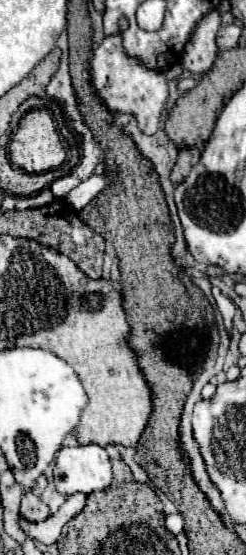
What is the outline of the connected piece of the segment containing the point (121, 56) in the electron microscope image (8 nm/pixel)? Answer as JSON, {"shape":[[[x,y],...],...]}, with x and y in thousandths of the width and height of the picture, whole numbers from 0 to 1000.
{"shape":[[[488,65],[423,68],[415,79],[382,90],[382,101],[366,112],[366,148],[390,169],[415,177],[415,187],[447,202],[537,205],[561,216],[561,231],[585,241],[626,241],[642,234],[650,209],[683,180],[683,151],[667,148],[667,133],[626,130],[577,119],[561,108],[528,105],[496,86]]]}

